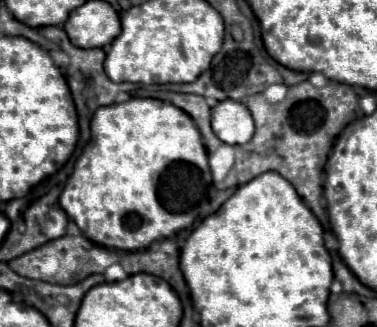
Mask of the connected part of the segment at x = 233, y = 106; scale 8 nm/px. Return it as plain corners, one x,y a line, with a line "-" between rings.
222,100
212,108
212,130
226,144
246,144
254,136
250,110
236,100

